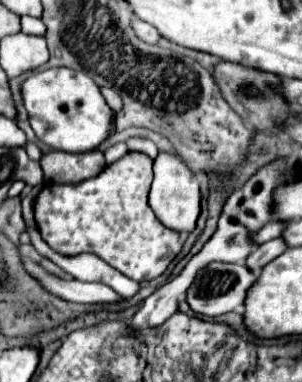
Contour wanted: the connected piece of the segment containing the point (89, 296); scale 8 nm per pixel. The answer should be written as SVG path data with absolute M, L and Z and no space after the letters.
M22 258L26 270L38 278L42 282L42 286L64 298L64 300L72 300L72 302L82 302L82 304L102 304L102 302L118 302L122 300L122 296L118 296L112 288L104 286L104 284L86 284L80 280L60 280L52 274L48 274L46 270L42 270L38 264L34 264L28 258Z

